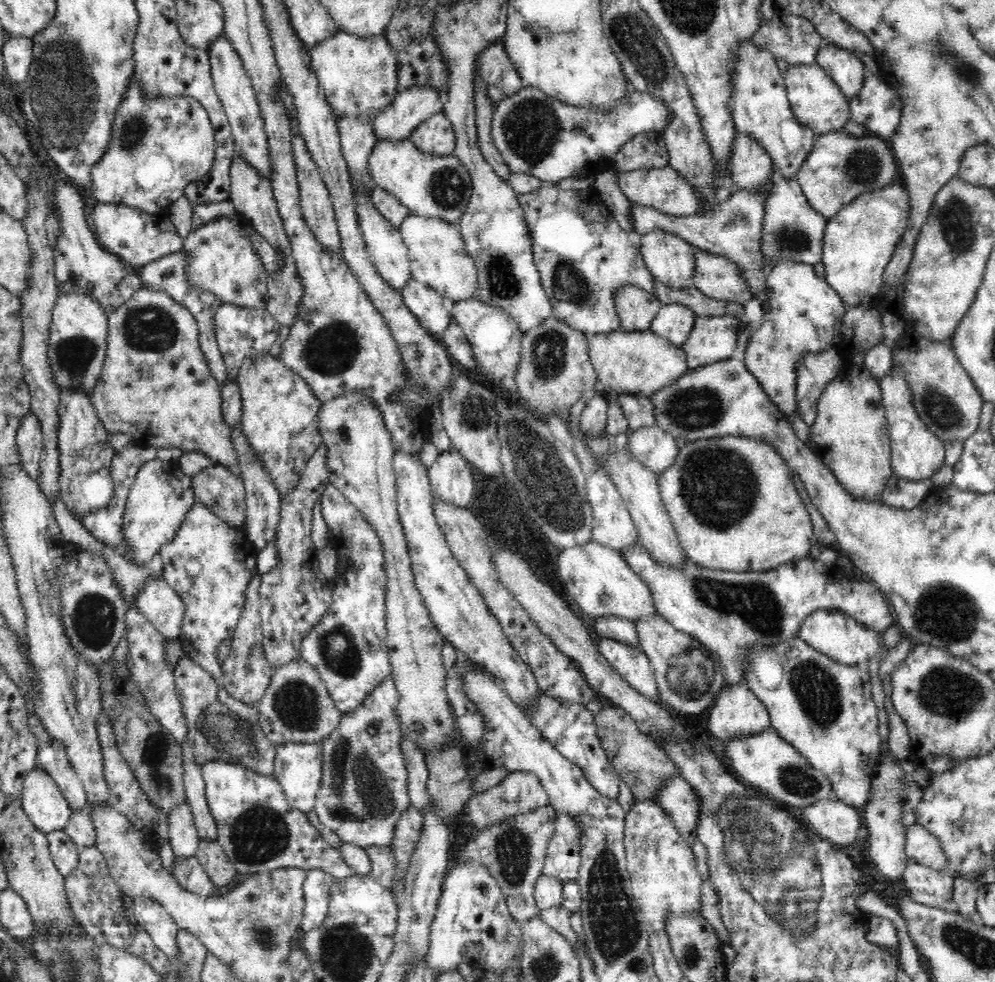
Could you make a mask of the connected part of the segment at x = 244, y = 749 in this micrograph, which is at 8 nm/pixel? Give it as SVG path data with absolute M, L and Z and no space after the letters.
M218 700L202 712L193 738L194 759L200 766L212 760L221 760L230 764L242 764L264 776L273 776L276 745L268 740L259 723L247 721Z

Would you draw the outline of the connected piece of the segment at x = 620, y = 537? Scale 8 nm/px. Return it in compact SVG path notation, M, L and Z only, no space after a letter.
M594 471L591 476L588 476L585 484L588 502L593 510L592 539L602 546L621 553L630 549L630 546L634 546L636 542L639 542L638 531L631 514L626 508L626 502L622 499L609 476L603 472Z

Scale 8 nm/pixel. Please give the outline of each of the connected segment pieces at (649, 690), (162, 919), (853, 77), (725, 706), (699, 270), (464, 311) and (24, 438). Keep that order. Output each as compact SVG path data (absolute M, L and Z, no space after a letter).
M602 637L597 649L634 690L654 703L661 703L654 671L640 646L630 646Z
M132 898L132 911L136 923L144 928L152 938L154 945L170 958L177 955L178 932L180 928L172 917L155 900L150 898Z
M824 43L818 50L815 62L848 98L861 91L864 82L864 64L856 53L832 43Z
M734 684L724 686L722 692L718 694L718 698L709 708L708 728L710 734L727 744L734 738L740 736L754 736L760 734L762 730L766 730L771 726L771 720L766 706L751 692L746 684Z
M694 250L694 286L710 298L737 302L742 306L752 298L746 279L740 274L738 263L726 256Z
M468 298L453 304L453 320L462 327L477 360L476 374L491 380L494 386L502 386L501 381L516 374L522 352L522 332L519 324L498 306L490 306L476 298Z
M30 412L18 428L17 450L19 451L21 467L29 474L30 478L37 481L39 478L39 462L43 448L42 426L39 419Z

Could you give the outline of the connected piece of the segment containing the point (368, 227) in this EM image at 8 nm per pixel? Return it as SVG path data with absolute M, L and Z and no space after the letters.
M355 190L353 192L358 224L362 231L370 260L374 263L378 274L386 281L386 284L389 284L394 290L402 292L406 282L411 278L410 257L402 235L398 227L392 226L386 218L382 217L380 212L376 211L370 194L367 194L367 192L355 192Z

